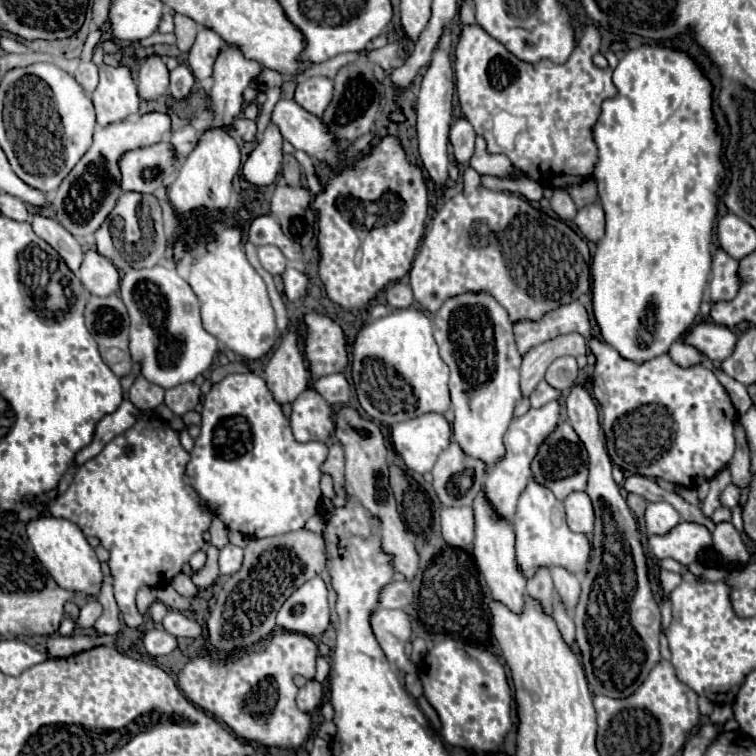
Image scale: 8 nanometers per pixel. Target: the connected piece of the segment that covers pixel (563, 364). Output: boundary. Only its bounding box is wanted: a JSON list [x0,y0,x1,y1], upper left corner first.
[545,357,579,391]

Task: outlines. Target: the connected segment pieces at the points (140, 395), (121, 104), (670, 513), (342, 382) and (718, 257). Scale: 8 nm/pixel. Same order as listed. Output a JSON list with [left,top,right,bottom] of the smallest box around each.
[[129,375,165,413],[91,65,139,125],[645,503,681,535],[313,373,349,405],[709,249,739,301]]

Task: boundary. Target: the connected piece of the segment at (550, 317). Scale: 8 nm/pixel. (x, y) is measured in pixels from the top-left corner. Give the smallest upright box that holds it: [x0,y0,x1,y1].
[513,301,589,345]

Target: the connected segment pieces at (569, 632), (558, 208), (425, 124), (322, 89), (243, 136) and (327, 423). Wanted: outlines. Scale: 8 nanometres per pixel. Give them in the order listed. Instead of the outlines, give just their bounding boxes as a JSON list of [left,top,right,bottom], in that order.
[[553,603,575,647],[551,189,577,221],[417,27,455,185],[295,77,333,117],[223,117,257,141],[291,385,335,441]]

